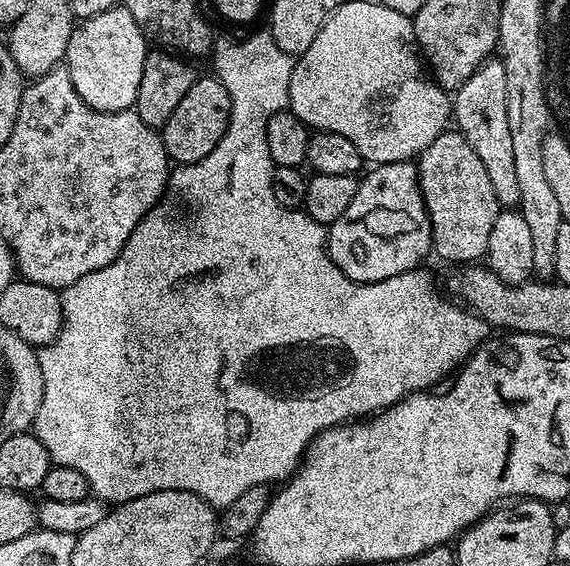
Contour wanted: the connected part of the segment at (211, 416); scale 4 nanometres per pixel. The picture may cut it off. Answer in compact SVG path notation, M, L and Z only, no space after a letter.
M271 32L256 33L253 37L246 38L245 41L235 41L232 37L217 36L210 54L211 61L213 67L216 68L213 69L215 77L220 80L222 87L226 87L226 91L232 96L230 123L226 127L222 139L218 139L218 147L214 147L214 151L210 151L210 155L206 155L206 159L202 159L193 165L176 165L170 173L171 192L180 193L181 199L192 208L192 214L183 221L180 217L167 217L166 214L160 213L161 211L149 213L147 217L143 217L138 223L138 227L134 227L130 239L126 239L126 247L122 247L122 251L118 255L118 259L114 259L114 263L110 263L98 271L90 271L90 275L82 275L82 279L78 279L66 286L60 293L61 311L64 316L64 321L61 323L61 331L51 345L43 346L36 354L38 363L42 367L42 387L44 390L42 391L42 403L36 412L34 422L35 435L42 445L46 447L53 465L74 467L74 471L82 471L82 475L86 478L86 483L90 483L92 488L91 496L99 497L105 503L119 503L130 499L138 499L142 495L150 495L154 491L177 489L178 491L190 491L194 495L206 499L206 503L210 503L213 509L223 511L227 509L230 503L234 503L234 499L238 499L238 495L242 495L242 491L250 491L250 487L258 487L259 485L275 486L277 483L287 481L301 464L304 454L308 451L309 443L322 431L333 429L336 425L367 418L369 415L375 415L380 410L388 408L389 405L394 405L396 402L401 401L409 393L428 391L433 387L439 386L436 384L447 373L449 375L455 374L463 366L464 362L490 337L489 326L485 325L484 320L465 308L463 304L449 299L443 292L440 294L436 290L435 283L432 282L431 275L423 273L423 268L417 267L409 271L409 273L394 275L390 279L382 279L381 281L351 281L330 259L327 228L318 224L310 214L300 209L282 207L278 203L278 199L274 199L274 187L272 186L274 166L270 159L270 143L266 143L266 123L270 123L270 119L275 113L283 113L289 108L288 88L290 87L290 75L292 74L294 57L293 54L282 51L282 47L278 47L278 43L274 43Z

